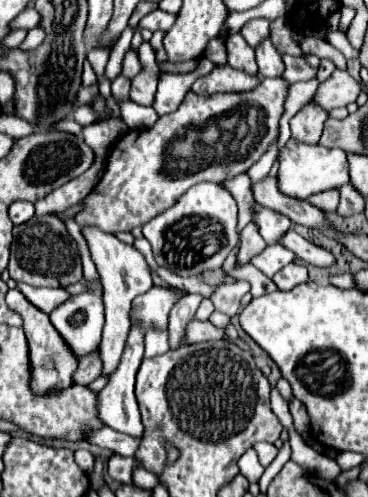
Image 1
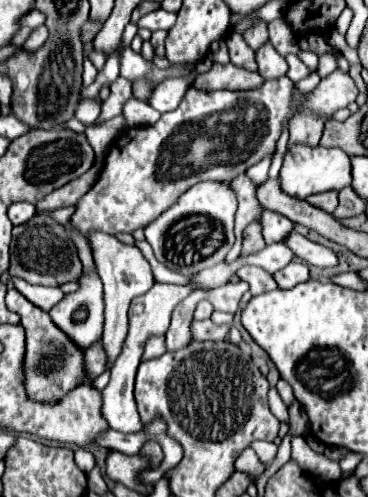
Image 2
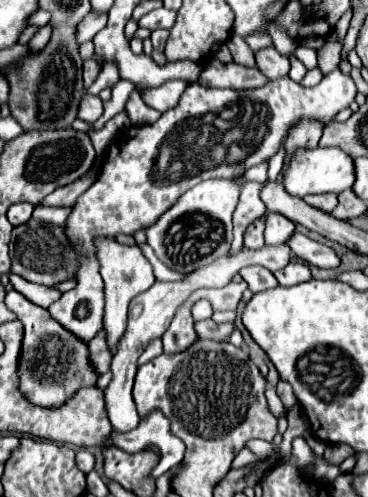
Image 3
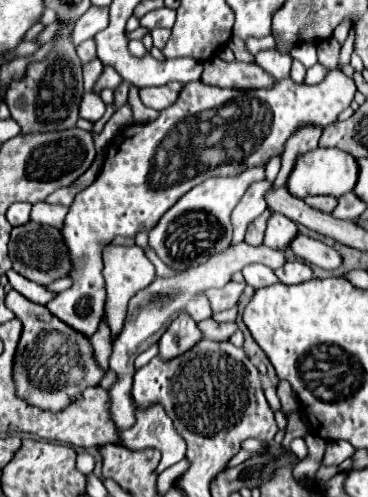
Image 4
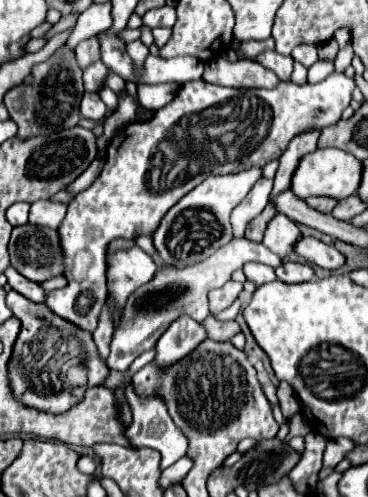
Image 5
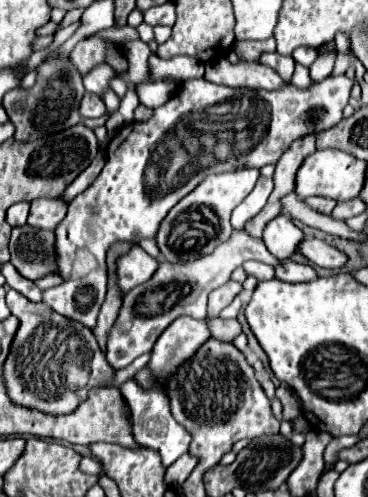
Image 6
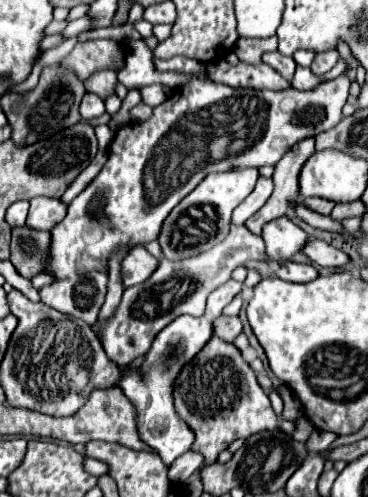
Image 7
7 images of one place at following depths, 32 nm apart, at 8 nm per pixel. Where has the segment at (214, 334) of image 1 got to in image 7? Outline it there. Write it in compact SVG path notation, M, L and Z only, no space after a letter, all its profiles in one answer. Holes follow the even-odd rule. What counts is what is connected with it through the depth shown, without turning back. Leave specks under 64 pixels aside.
M220 316L212 322L212 330L214 330L214 336L218 336L220 340L226 340L226 342L234 342L234 338L242 332L242 324L240 324L240 318L238 316Z

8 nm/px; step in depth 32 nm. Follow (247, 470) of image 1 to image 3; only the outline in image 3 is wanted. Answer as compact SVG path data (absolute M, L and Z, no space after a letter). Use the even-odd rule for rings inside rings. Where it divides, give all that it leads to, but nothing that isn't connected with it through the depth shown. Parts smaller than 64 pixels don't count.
M248 448L242 449L234 458L232 468L241 468L256 463L258 458Z

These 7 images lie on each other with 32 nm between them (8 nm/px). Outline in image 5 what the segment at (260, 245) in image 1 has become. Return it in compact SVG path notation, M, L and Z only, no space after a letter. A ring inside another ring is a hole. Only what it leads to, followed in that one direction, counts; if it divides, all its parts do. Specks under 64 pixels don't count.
M268 204L268 208L264 208L264 212L262 212L260 216L256 216L256 220L252 220L252 224L248 224L248 228L246 228L248 240L252 240L252 242L262 242L266 224L268 224L268 220L270 220L274 214L276 214L276 210L272 208L272 204Z

